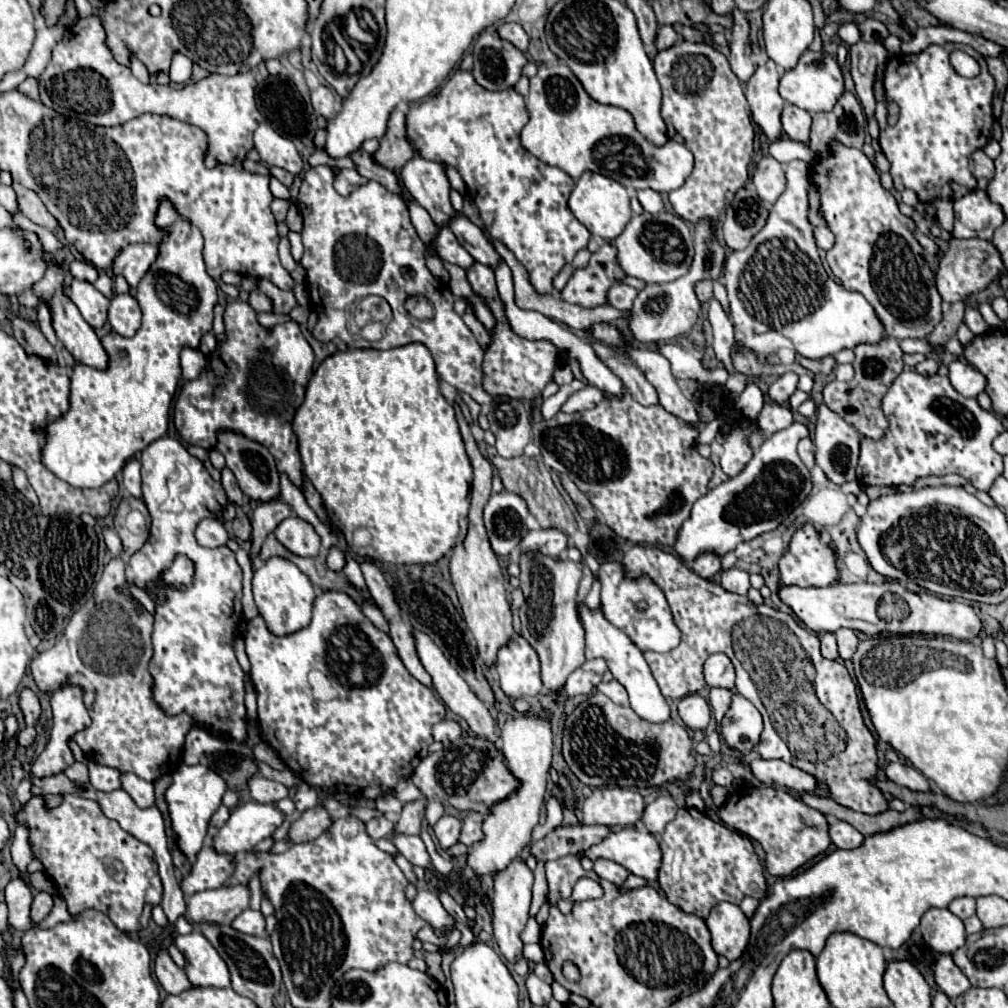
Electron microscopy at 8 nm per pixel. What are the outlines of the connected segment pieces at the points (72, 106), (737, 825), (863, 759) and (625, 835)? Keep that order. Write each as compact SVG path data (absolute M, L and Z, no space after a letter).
M95 15L77 19L65 31L63 39L53 49L49 65L39 77L41 103L59 113L65 109L75 111L81 121L105 127L127 123L147 111L163 113L201 127L209 137L207 157L215 163L235 167L241 167L247 159L247 153L253 149L253 131L263 121L255 105L255 89L257 81L253 71L237 73L233 77L213 73L183 87L159 85L155 81L141 83L127 65L113 59L113 53L105 43L105 27Z
M737 789L723 803L719 817L729 829L761 843L765 867L775 877L791 875L813 857L825 853L831 843L825 815L785 789Z
M787 615L787 625L793 629L793 633L799 637L801 645L805 647L805 651L809 651L809 657L811 661L815 661L815 669L817 669L817 675L815 675L815 693L819 697L819 701L835 715L835 719L841 723L841 727L845 729L847 733L847 749L827 761L819 761L819 763L809 763L809 761L803 761L803 759L797 759L785 745L785 741L781 737L777 737L771 721L769 721L769 715L757 695L757 689L753 685L753 681L749 679L749 673L741 667L739 661L733 661L735 665L735 671L737 671L737 691L749 699L763 715L763 723L765 723L765 729L763 729L763 735L761 735L761 741L757 745L759 749L759 755L761 757L781 757L785 761L793 761L795 767L799 769L809 769L809 773L813 777L817 777L817 783L825 783L829 787L829 795L835 799L835 801L843 801L845 807L851 807L854 811L859 813L867 813L867 815L879 815L881 811L887 811L889 809L889 803L885 799L885 795L881 793L881 789L875 786L875 778L879 769L877 768L877 741L875 737L871 735L871 731L867 729L865 721L863 721L863 715L861 715L861 707L859 707L859 695L857 695L857 687L853 683L853 677L849 675L847 667L839 661L829 661L821 655L819 651L819 635L811 629L805 629L801 625L797 625L797 621Z
M617 829L599 845L593 845L583 855L589 859L605 857L623 865L629 873L639 875L647 881L655 881L661 867L661 847L659 839L649 831L637 829Z

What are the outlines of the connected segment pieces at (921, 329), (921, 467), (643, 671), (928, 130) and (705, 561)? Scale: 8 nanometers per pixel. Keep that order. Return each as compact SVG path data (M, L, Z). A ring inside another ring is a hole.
M829 143L829 155L817 157L811 165L811 181L819 191L819 217L835 235L835 243L827 251L833 275L845 289L863 293L883 321L889 337L929 337L943 317L935 275L923 257L923 247L913 237L915 221L905 217L895 197L883 189L875 165L861 149Z
M905 369L889 387L887 395L883 397L883 411L889 419L889 431L881 441L861 439L861 457L857 465L857 479L865 485L911 485L917 477L927 475L947 475L957 473L963 475L975 489L989 491L993 481L1003 473L1003 457L993 451L993 439L1005 431L1001 419L979 407L975 399L967 399L959 395L947 377L943 375L919 375L915 369Z
M581 607L579 611L581 615L581 621L583 621L583 627L585 627L585 633L587 633L587 645L585 645L585 657L603 657L609 665L609 671L613 673L613 677L627 689L629 693L629 705L631 709L645 721L649 723L665 723L671 719L671 711L669 711L669 705L665 701L665 697L661 695L659 687L657 687L657 681L653 679L651 671L649 671L649 665L643 657L643 653L631 643L631 639L619 631L617 627L613 627L603 615L599 609L595 611L589 611L587 607Z
M945 43L945 45L931 45L925 51L917 55L895 55L889 59L885 69L885 95L899 105L899 121L889 127L887 125L886 101L878 102L875 109L875 119L879 123L879 145L885 153L885 157L891 163L891 175L895 181L895 189L913 189L921 201L933 201L937 197L951 199L951 187L949 183L955 181L959 185L965 185L969 189L975 189L975 177L969 171L969 157L975 149L985 147L991 139L991 127L993 127L993 91L995 91L995 79L987 71L987 63L981 53L973 51L973 47L959 45L959 43ZM961 49L967 55L973 55L973 59L981 65L981 73L975 79L965 79L955 73L955 69L949 63L949 53Z
M703 553L691 563L691 569L703 579L713 579L721 571L721 557L713 553Z

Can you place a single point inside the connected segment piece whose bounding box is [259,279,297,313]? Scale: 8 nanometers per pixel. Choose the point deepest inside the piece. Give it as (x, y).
(283, 301)

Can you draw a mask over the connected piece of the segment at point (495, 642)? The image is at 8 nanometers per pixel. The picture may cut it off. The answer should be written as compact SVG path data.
M457 407L455 411L457 411L457 423L461 429L461 437L463 437L471 467L473 467L473 483L471 483L469 531L467 531L465 541L461 543L461 553L457 553L457 557L451 557L451 583L457 591L457 597L459 597L459 603L463 609L463 619L477 643L481 661L485 663L485 667L493 667L497 661L497 651L501 647L505 647L505 643L509 643L509 639L513 639L513 635L515 635L513 625L511 625L511 611L509 611L509 603L507 603L507 589L505 589L507 581L501 573L497 555L493 553L489 539L485 535L485 527L483 527L483 507L487 505L487 501L491 497L493 465L479 451L479 447L471 435L471 429L461 415L461 409Z

